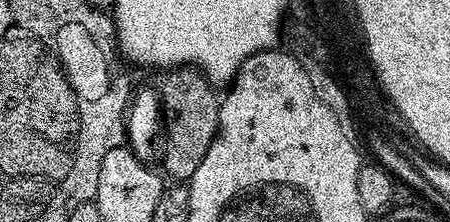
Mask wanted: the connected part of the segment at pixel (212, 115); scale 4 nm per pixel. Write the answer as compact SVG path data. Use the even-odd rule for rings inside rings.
M194 66L173 67L166 70L157 85L161 119L165 123L165 151L163 153L164 174L175 181L187 181L196 173L201 160L208 153L219 128L219 95L216 95L212 82Z

